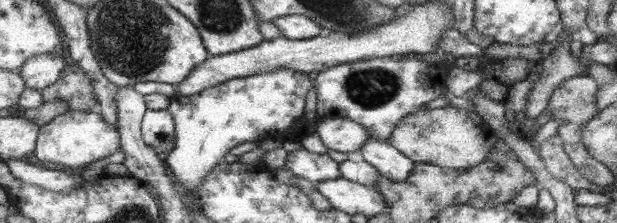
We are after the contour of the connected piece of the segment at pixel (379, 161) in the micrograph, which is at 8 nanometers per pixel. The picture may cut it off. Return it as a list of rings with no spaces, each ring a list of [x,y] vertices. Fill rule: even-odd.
[[[372,137],[360,151],[363,159],[373,164],[384,177],[407,181],[414,173],[416,161],[407,157],[390,141],[379,141]]]

